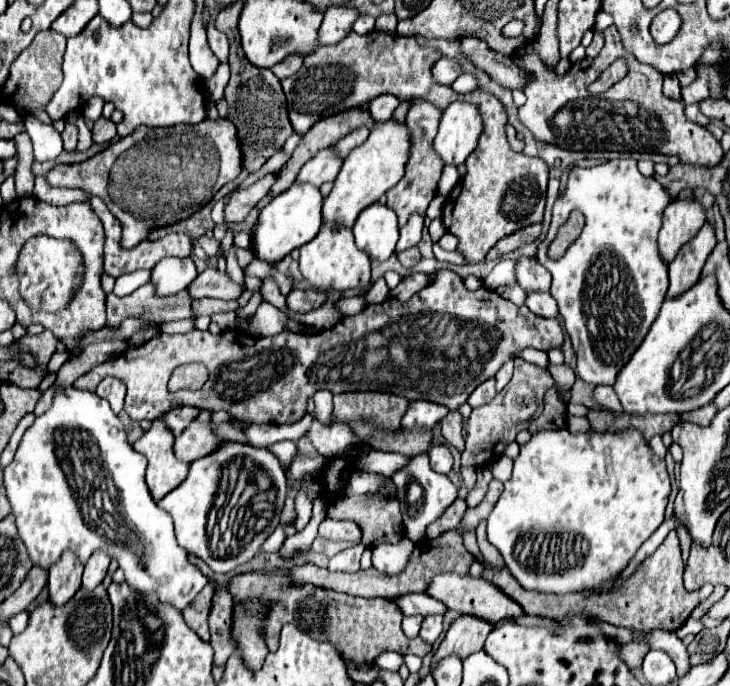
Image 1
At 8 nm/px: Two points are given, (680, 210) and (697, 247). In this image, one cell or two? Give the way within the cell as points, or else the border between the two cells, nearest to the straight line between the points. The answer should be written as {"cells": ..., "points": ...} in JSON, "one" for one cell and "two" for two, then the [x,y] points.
{"cells":"two","points":[[668,264],[675,259],[677,253],[697,235],[699,229],[707,222]]}

